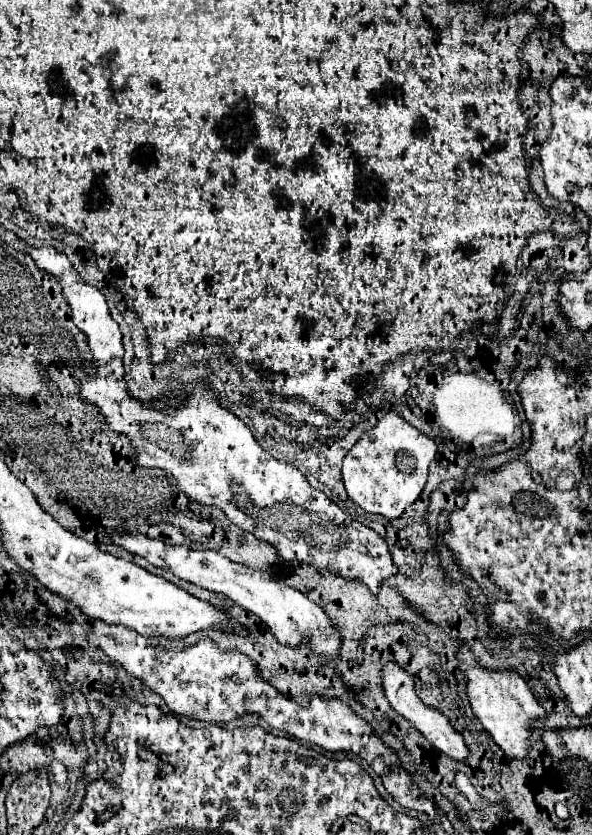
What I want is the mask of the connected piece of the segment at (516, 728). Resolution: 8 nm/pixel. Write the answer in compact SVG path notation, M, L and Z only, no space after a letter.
M466 643L460 645L456 659L462 675L466 677L466 693L474 715L480 719L484 729L492 735L492 739L504 749L508 757L524 759L528 753L528 737L530 737L532 723L542 721L546 717L544 709L534 699L526 681L514 669L492 671L482 667L478 663L478 657L470 651L470 645Z

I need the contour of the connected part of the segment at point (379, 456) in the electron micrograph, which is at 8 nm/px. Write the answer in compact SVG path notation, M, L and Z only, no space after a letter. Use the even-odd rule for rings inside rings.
M386 413L376 423L376 427L366 431L360 437L360 441L344 457L342 481L344 481L344 487L348 491L348 497L356 505L360 505L366 513L380 513L380 515L384 515L388 519L400 517L424 491L424 485L426 485L426 479L428 479L428 465L434 459L434 455L436 455L436 447L434 447L434 441L430 437L422 435L408 421L404 421L400 415Z

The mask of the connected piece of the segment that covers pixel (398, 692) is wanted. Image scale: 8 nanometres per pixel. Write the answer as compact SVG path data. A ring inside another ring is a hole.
M390 663L390 665L386 665L384 671L382 671L382 679L384 679L384 695L386 695L386 699L390 701L392 709L394 709L396 713L400 713L402 717L406 717L406 719L428 739L428 743L430 743L434 749L446 753L448 757L452 757L452 759L456 759L456 761L464 761L464 759L468 757L468 747L464 745L462 735L456 733L456 729L454 729L452 723L448 721L448 717L444 717L438 709L428 707L428 705L424 705L424 703L418 699L418 695L416 695L416 691L414 691L414 683L412 683L410 675L406 675L406 671L400 671L398 665Z

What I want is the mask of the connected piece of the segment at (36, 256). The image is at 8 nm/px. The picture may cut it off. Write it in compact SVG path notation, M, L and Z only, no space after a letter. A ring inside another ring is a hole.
M16 241L16 243L18 243L18 249L28 253L34 259L34 263L38 265L38 269L42 269L44 273L48 273L48 275L52 275L56 279L62 279L62 275L72 271L72 265L70 265L70 261L68 261L68 257L64 253L58 253L52 247L34 249L34 247L28 247L22 241Z

